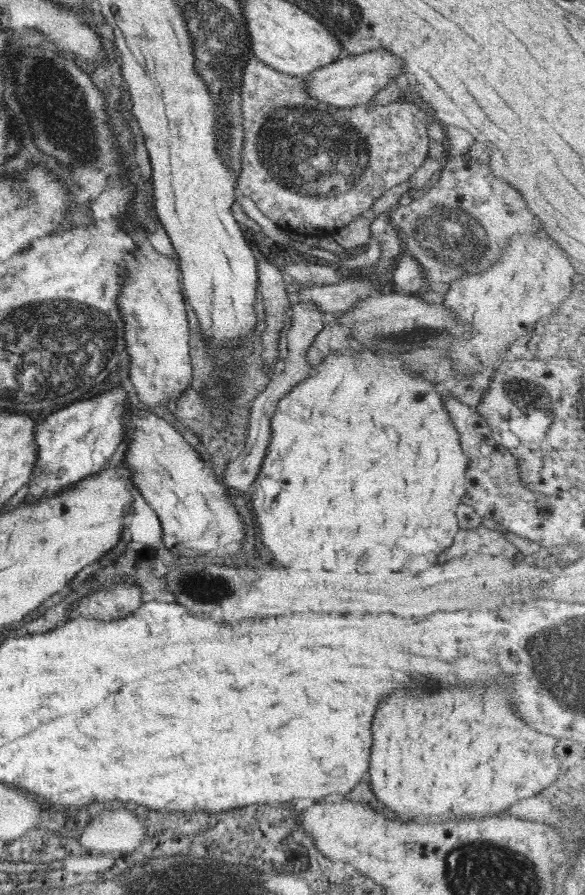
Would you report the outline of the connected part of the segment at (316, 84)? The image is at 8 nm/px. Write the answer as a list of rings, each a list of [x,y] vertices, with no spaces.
[[[372,50],[360,55],[350,55],[340,62],[322,67],[314,71],[308,78],[304,78],[307,84],[307,92],[324,104],[334,105],[340,108],[366,105],[374,96],[384,90],[398,87],[398,78],[404,67],[400,57],[386,50]]]

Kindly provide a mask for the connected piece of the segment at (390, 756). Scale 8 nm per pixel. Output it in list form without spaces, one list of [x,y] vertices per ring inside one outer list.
[[[504,680],[502,686],[494,682],[436,688],[436,692],[434,688],[424,688],[420,692],[394,692],[380,700],[372,722],[372,734],[374,742],[367,770],[370,773],[370,788],[380,802],[402,814],[402,818],[398,818],[402,821],[404,814],[436,818],[446,818],[452,814],[478,814],[478,818],[503,816],[518,800],[553,789],[560,771],[559,756],[555,751],[558,739],[540,734],[516,716],[510,680]]]

